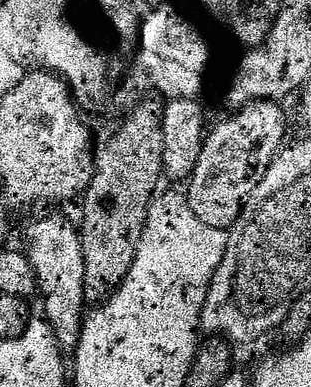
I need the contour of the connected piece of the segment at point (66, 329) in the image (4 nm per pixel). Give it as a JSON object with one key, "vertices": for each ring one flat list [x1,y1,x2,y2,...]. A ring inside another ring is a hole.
{"vertices":[[55,215,41,220,40,223,29,224,25,254,35,271,38,294,40,296,43,294,42,314,53,329,56,341,59,342,60,348,75,348,79,343,79,334,83,332,85,318,85,310,83,311,85,265,76,224,66,223]]}

